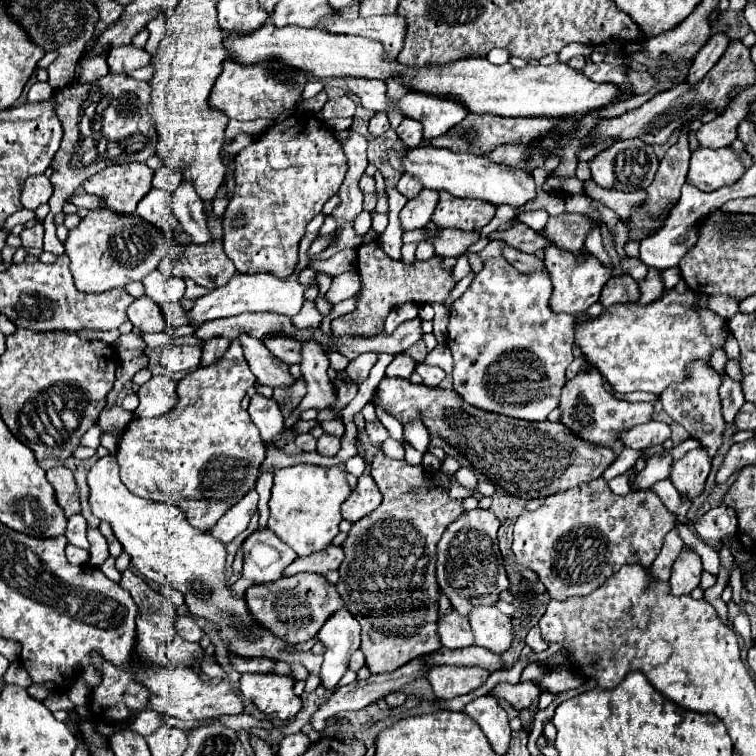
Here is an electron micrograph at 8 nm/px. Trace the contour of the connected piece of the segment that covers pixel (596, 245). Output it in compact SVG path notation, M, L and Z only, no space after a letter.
M599 228L593 229L590 235L588 235L585 241L585 247L587 251L593 255L596 255L596 257L600 259L600 262L603 265L613 268L612 260L603 247L601 232Z

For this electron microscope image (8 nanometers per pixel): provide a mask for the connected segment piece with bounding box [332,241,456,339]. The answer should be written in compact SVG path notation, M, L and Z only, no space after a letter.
M372 241L370 245L358 247L358 259L356 267L362 279L362 287L358 291L360 301L358 309L354 313L336 317L332 321L332 335L334 337L374 337L384 329L384 319L392 311L392 307L398 307L402 303L408 303L414 299L414 303L442 303L456 281L450 279L450 271L440 267L440 257L434 261L416 261L414 265L404 265L402 261L396 261L388 257L378 245L378 241Z

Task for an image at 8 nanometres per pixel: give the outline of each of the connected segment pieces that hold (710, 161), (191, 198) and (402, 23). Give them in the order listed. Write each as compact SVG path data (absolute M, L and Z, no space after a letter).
M730 147L722 149L696 149L690 159L686 181L702 191L716 191L718 187L738 181L744 173L742 163L734 159Z
M184 179L178 185L178 189L172 193L172 207L174 207L174 215L178 217L180 227L188 235L192 235L192 243L202 245L202 243L212 241L212 235L206 225L206 217L202 215L204 201L196 195L192 179Z
M398 13L392 15L380 15L380 17L368 17L368 19L326 19L322 23L326 31L334 33L350 33L360 35L366 39L380 41L386 51L386 61L394 63L404 47L406 39L406 19Z

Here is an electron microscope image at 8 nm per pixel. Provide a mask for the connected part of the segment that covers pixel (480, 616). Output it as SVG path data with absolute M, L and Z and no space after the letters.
M478 605L468 613L468 621L474 633L474 645L486 647L494 653L502 653L510 647L512 625L510 617L496 607Z

